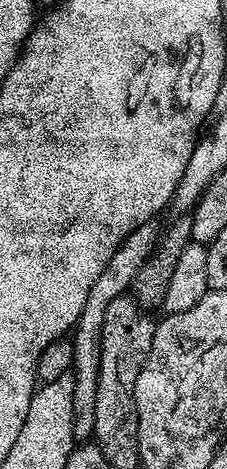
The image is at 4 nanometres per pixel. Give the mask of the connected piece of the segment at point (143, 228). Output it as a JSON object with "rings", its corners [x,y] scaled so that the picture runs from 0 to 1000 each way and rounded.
{"rings":[[[678,473],[626,478],[581,499],[564,499],[564,507],[520,527],[511,542],[476,559],[476,567],[458,567],[458,584],[441,584],[441,593],[423,593],[423,603],[405,608],[405,618],[388,618],[388,644],[370,644],[370,661],[352,670],[344,689],[317,701],[326,738],[317,874],[326,876],[330,940],[392,940],[414,925],[441,729],[458,704],[458,678],[476,670],[476,644],[568,625],[581,593],[599,593],[599,576],[617,576],[617,567],[634,567],[634,559],[652,559],[652,550],[692,531],[705,518],[705,486],[687,480],[692,475]]]}

